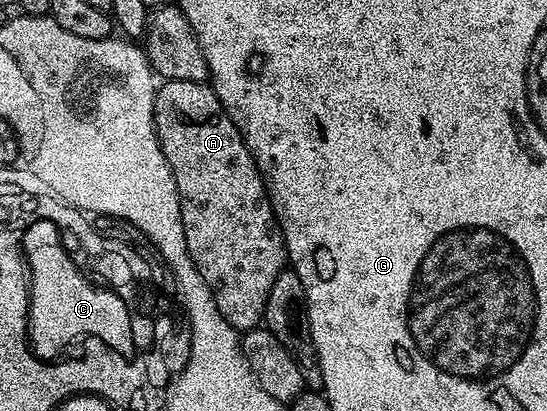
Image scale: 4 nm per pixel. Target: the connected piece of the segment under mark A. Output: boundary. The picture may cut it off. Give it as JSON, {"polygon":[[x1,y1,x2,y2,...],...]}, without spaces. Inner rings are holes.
{"polygon":[[168,79,158,84,155,92,155,104,153,105,153,117,155,118,155,132,159,138,159,148,161,153,165,153,165,161,169,161,169,169,175,178,175,184,179,190,179,204,181,205,181,221,185,229,185,245,189,245,189,257,193,257,193,265,201,277,205,277,205,285,213,293,213,301,217,301,217,309,221,309,221,317,229,321,235,330,246,333,263,323,265,313,265,301,269,301,269,289,273,289,273,281,277,281,279,274,288,266,287,246,283,240,283,234,279,228,279,222,275,220,275,214,271,208,271,198,267,196,267,187,263,184,263,175,259,172,259,167,253,161,237,125,225,113,221,101,215,96,215,90,207,83,197,81,177,81]]}

